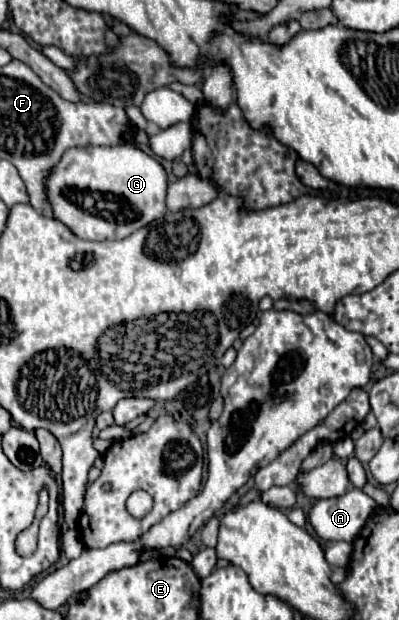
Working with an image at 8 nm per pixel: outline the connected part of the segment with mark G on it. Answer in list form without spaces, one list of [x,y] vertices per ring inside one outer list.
[[[134,144],[68,148],[62,154],[60,162],[50,170],[44,186],[48,200],[48,218],[62,222],[70,232],[84,240],[120,240],[166,214],[166,172],[154,158],[144,154]]]

